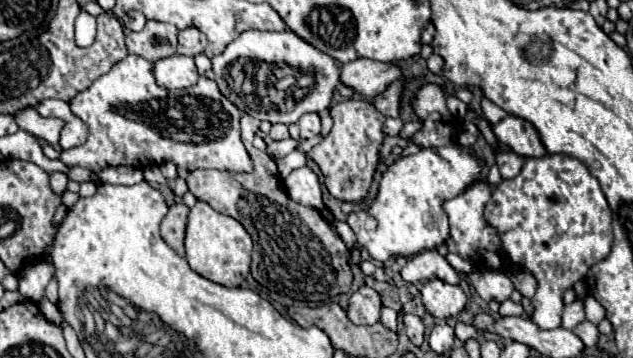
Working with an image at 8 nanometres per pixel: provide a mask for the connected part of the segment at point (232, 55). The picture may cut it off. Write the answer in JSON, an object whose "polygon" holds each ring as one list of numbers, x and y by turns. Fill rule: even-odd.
{"polygon":[[245,31,241,33,235,41,231,41,227,45,227,49,211,59,213,63,213,73,215,73,215,81,221,89,221,93,235,103,241,111,257,117,257,119,267,119,271,123,297,123,301,115,305,113,321,113,325,109,329,109,331,99,333,99,333,91,339,87,341,83,341,67,339,63,323,53,321,49,313,47,311,43,307,43,305,39,301,39,299,35,295,35,293,31,281,31,281,33,271,33,271,31],[247,61,263,61,267,65,271,65,271,69,279,67,285,69,289,77,295,77,295,83,291,87,287,87,287,91,283,91,283,97,275,103,263,103,253,107,249,103,249,95,241,95,231,83,239,83,247,79]]}

